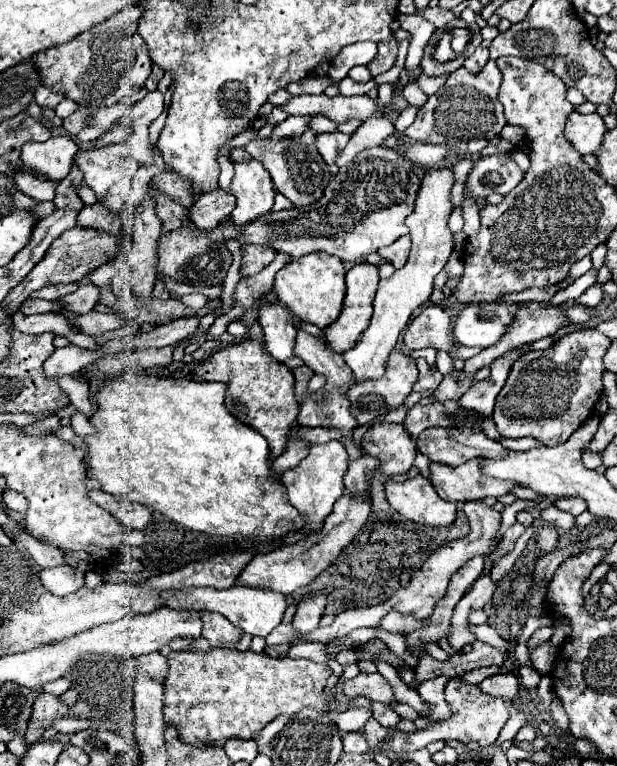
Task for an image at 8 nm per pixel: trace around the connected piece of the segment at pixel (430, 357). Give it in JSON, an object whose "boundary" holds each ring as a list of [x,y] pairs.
{"boundary":[[[424,348],[422,350],[416,350],[409,353],[409,356],[415,360],[418,358],[424,358],[427,363],[432,367],[435,366],[437,350],[434,348]]]}

